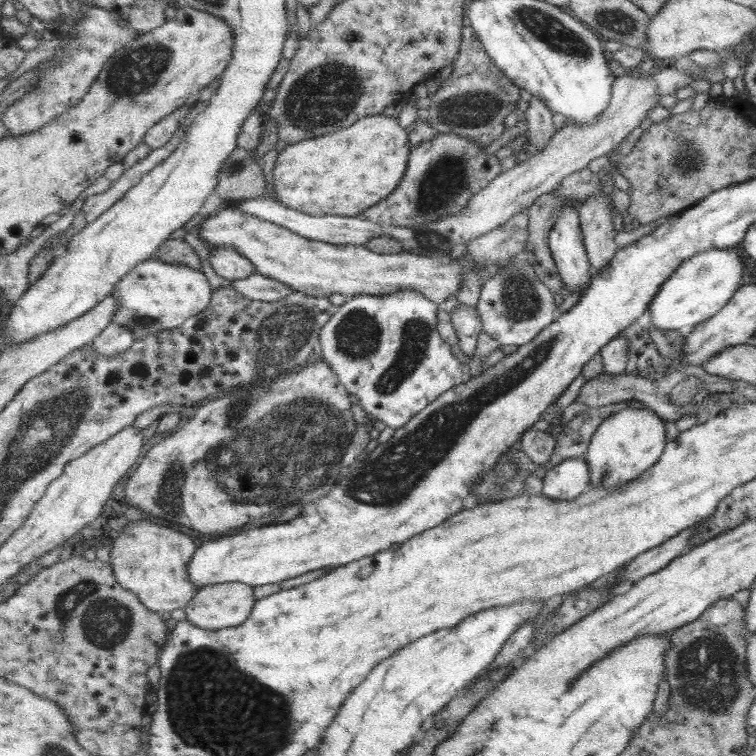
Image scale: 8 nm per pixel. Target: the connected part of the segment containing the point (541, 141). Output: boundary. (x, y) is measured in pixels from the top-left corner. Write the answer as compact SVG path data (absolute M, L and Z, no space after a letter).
M532 98L530 101L530 107L525 112L527 117L528 136L530 140L528 143L534 144L538 152L542 152L550 139L556 134L557 130L552 121L553 113L548 109L548 106L538 100L538 98Z

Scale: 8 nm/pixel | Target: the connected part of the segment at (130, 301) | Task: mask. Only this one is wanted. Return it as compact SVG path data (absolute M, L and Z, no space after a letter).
M150 258L141 262L117 286L114 296L121 300L122 308L113 322L133 330L138 339L154 336L165 330L180 328L189 318L204 313L213 302L214 293L204 272Z

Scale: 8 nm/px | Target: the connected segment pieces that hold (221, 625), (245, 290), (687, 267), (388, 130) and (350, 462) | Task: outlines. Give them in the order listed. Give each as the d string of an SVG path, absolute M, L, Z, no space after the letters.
M228 582L200 588L194 601L188 606L187 619L207 630L223 630L238 627L247 622L257 606L256 588L242 582Z
M258 272L248 278L232 281L231 286L246 295L246 298L264 302L282 301L295 292L289 284L268 278Z
M708 249L686 258L667 278L649 304L651 325L658 330L692 329L714 316L746 281L747 271L740 249Z
M365 117L336 134L288 145L276 160L274 190L280 202L306 214L361 217L402 184L413 148L399 118Z
M401 290L382 297L364 294L347 299L324 327L319 347L322 360L334 367L374 420L357 428L341 475L350 472L359 461L358 456L372 442L370 432L375 422L384 422L396 430L402 428L450 389L470 378L471 370L452 354L449 342L441 335L441 307L417 290Z

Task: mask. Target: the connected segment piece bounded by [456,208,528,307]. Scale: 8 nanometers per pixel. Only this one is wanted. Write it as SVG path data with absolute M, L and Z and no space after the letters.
M524 210L518 211L518 214L512 216L512 219L506 221L502 225L496 227L495 230L478 236L467 242L466 255L473 266L467 270L463 278L461 289L457 292L458 302L466 306L476 306L480 298L482 285L491 277L490 269L496 268L498 264L505 263L509 258L515 258L525 250L528 240L528 212Z

